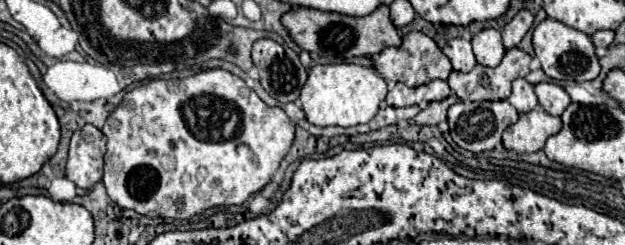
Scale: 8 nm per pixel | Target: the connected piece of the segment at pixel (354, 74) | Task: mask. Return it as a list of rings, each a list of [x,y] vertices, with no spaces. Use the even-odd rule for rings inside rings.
[[[352,63],[316,65],[308,73],[306,85],[300,93],[300,103],[308,121],[312,121],[314,125],[320,127],[340,125],[347,128],[368,123],[376,115],[380,101],[384,101],[386,93],[388,93],[386,81],[380,77],[380,73],[376,73],[370,67]]]

